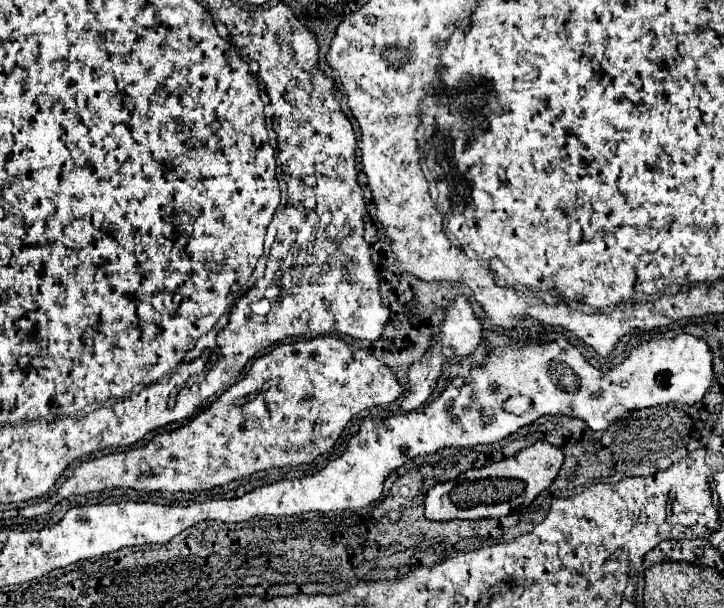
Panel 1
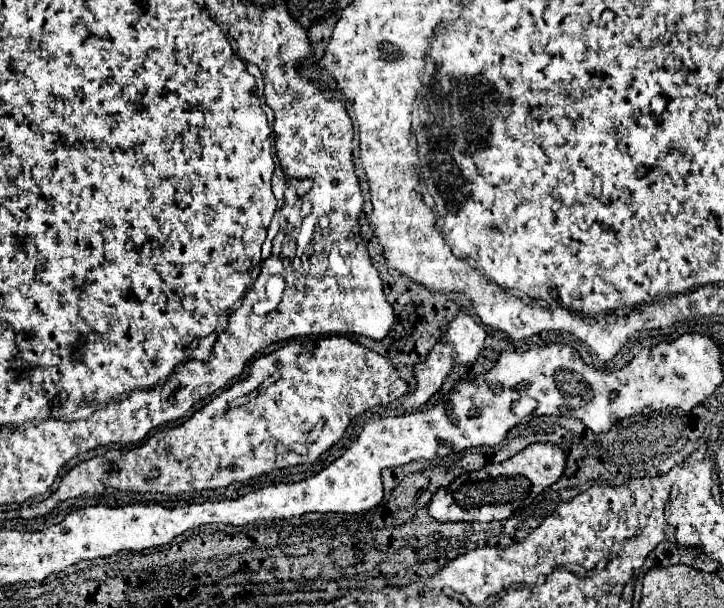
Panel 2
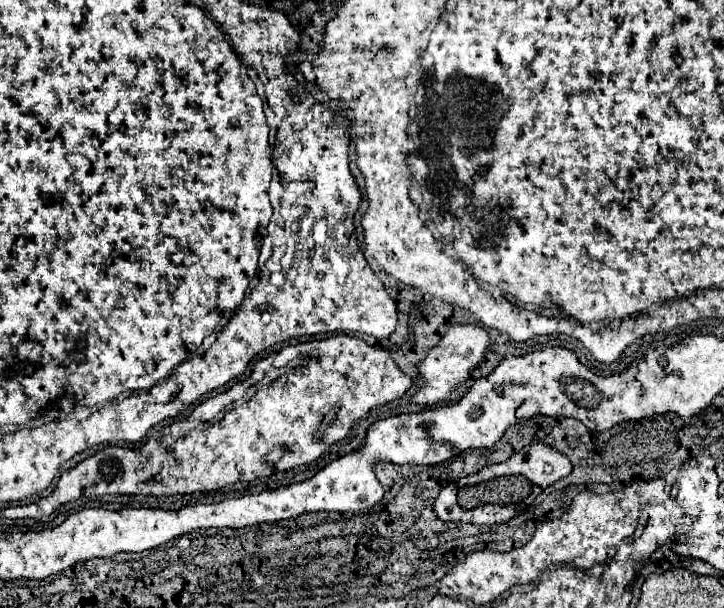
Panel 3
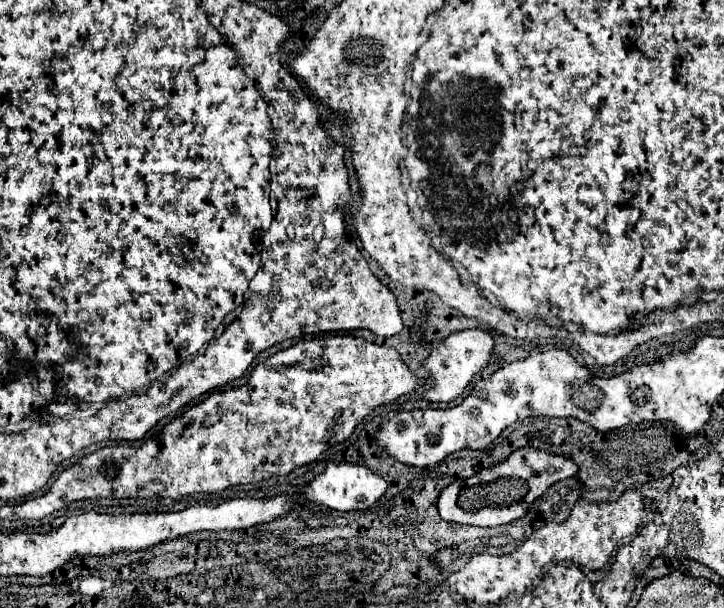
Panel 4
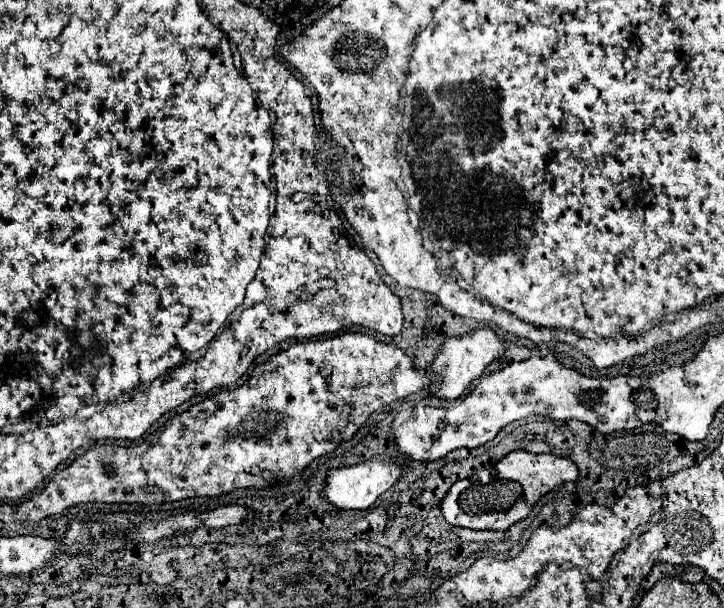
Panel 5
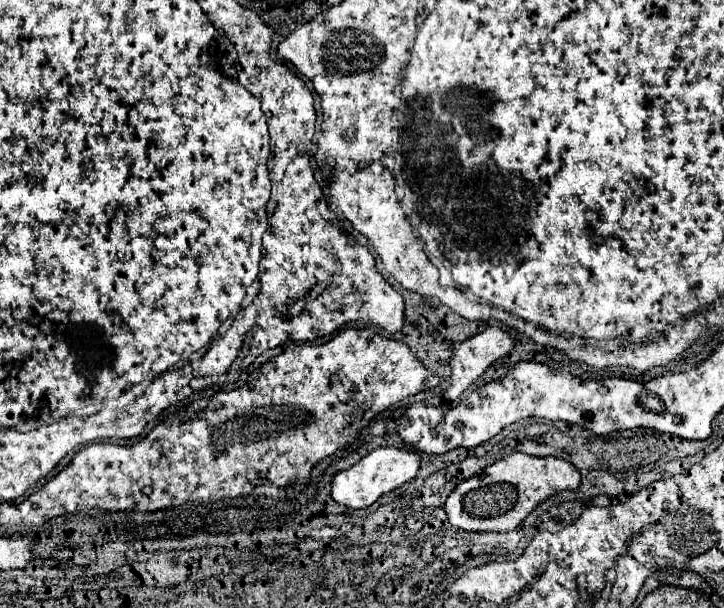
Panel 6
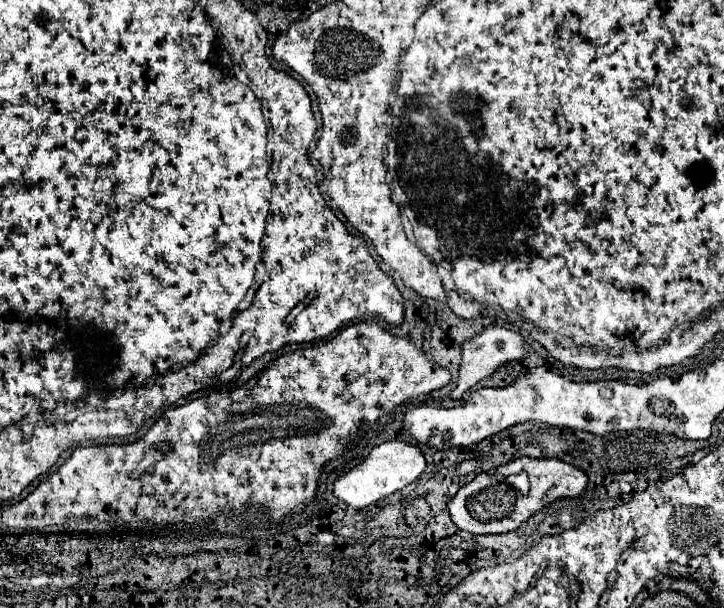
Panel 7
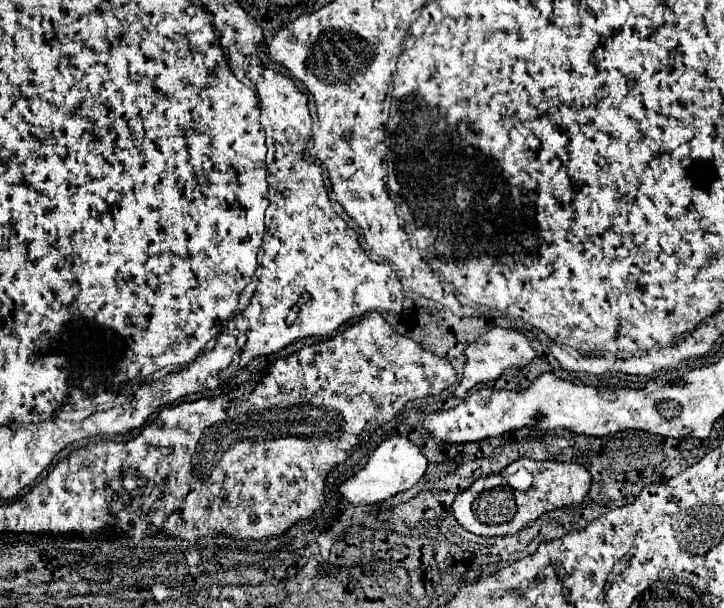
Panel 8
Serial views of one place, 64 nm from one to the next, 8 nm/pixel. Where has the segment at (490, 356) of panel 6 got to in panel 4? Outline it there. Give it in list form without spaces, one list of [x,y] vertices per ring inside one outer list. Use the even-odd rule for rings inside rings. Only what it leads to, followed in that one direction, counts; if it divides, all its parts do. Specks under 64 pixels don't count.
[[[480,328],[450,334],[444,342],[434,346],[432,354],[424,362],[424,368],[434,378],[434,386],[424,394],[424,398],[432,400],[432,402],[450,402],[450,400],[458,398],[464,392],[464,388],[472,382],[472,378],[476,374],[480,374],[482,368],[488,364],[492,350],[494,350],[494,340],[492,340],[490,332],[482,332]]]

